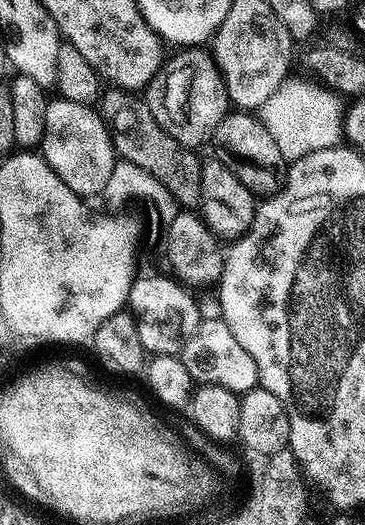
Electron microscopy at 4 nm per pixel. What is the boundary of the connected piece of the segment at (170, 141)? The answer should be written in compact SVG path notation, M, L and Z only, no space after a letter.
M107 85L96 103L96 109L108 128L114 153L119 159L130 161L154 176L170 192L179 207L193 210L201 207L201 157L198 158L191 147L180 144L172 136L168 136L168 132L164 132L164 128L156 124L152 112L137 93Z

